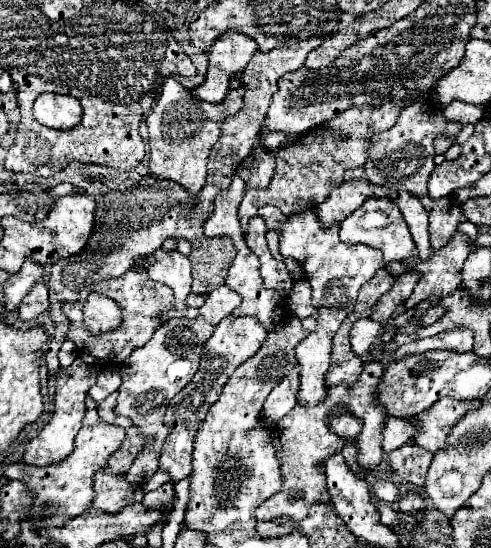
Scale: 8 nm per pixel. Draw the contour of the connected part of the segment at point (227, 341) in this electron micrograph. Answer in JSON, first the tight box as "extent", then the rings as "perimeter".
{"extent":[160,316,266,482],"perimeter":[[[226,316],[214,330],[214,334],[210,336],[210,340],[204,344],[202,350],[202,360],[200,360],[200,370],[194,374],[192,382],[188,386],[184,386],[184,390],[180,390],[172,402],[168,404],[166,416],[164,416],[164,424],[170,428],[170,434],[162,446],[160,452],[160,468],[168,472],[168,476],[176,482],[186,478],[192,472],[192,442],[196,436],[196,430],[200,428],[200,422],[204,422],[210,406],[216,402],[216,398],[220,396],[226,380],[232,376],[232,372],[246,362],[248,358],[252,358],[262,342],[266,340],[266,330],[260,326],[260,322],[256,322],[256,318],[244,316],[244,318],[236,318],[236,316]]]}

